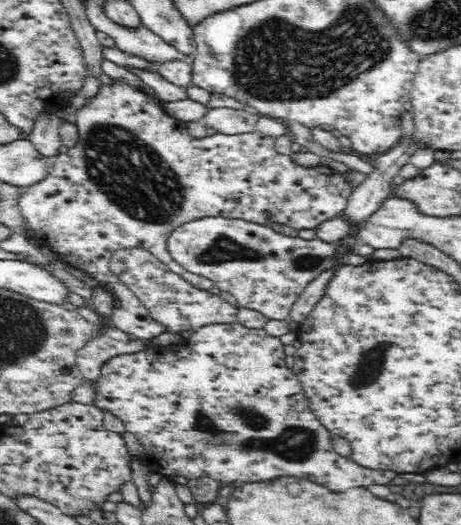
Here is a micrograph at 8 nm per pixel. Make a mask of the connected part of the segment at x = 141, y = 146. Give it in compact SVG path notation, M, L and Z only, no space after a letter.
M112 79L110 84L101 84L99 91L93 97L86 98L85 104L76 111L75 124L78 127L78 142L69 148L69 151L61 151L61 155L52 158L53 167L49 167L49 175L45 175L45 179L41 179L39 183L33 183L27 187L21 187L21 197L18 200L18 206L21 208L21 214L25 216L25 221L29 224L30 229L33 230L34 237L41 242L53 253L63 260L66 264L78 269L89 277L97 279L99 288L106 292L113 294L116 297L115 309L113 309L113 325L123 332L132 333L133 337L137 339L146 339L153 341L165 332L165 328L157 323L152 316L148 315L148 308L136 298L136 295L131 289L124 287L119 283L118 275L110 271L111 257L115 255L115 251L119 249L141 248L152 252L157 259L160 259L171 271L179 274L182 278L189 281L195 287L202 290L213 289L214 283L210 279L189 273L181 264L177 263L171 254L167 251L166 241L168 235L173 233L177 227L181 227L184 222L193 221L195 219L203 219L209 216L221 216L225 219L243 219L249 220L251 223L258 223L261 225L270 225L271 223L280 223L287 227L292 227L298 232L301 229L317 229L319 225L323 225L325 221L337 219L339 215L344 215L347 209L349 197L353 195L355 187L349 182L346 173L341 173L329 166L319 167L305 167L293 160L292 155L282 155L275 147L275 139L265 135L259 131L255 133L241 133L241 135L227 135L225 133L217 132L214 135L205 136L202 138L195 138L191 133L187 132L186 122L175 119L173 116L167 114L165 110L165 102L158 99L153 94L143 92L141 88L133 84L129 84L125 79Z

